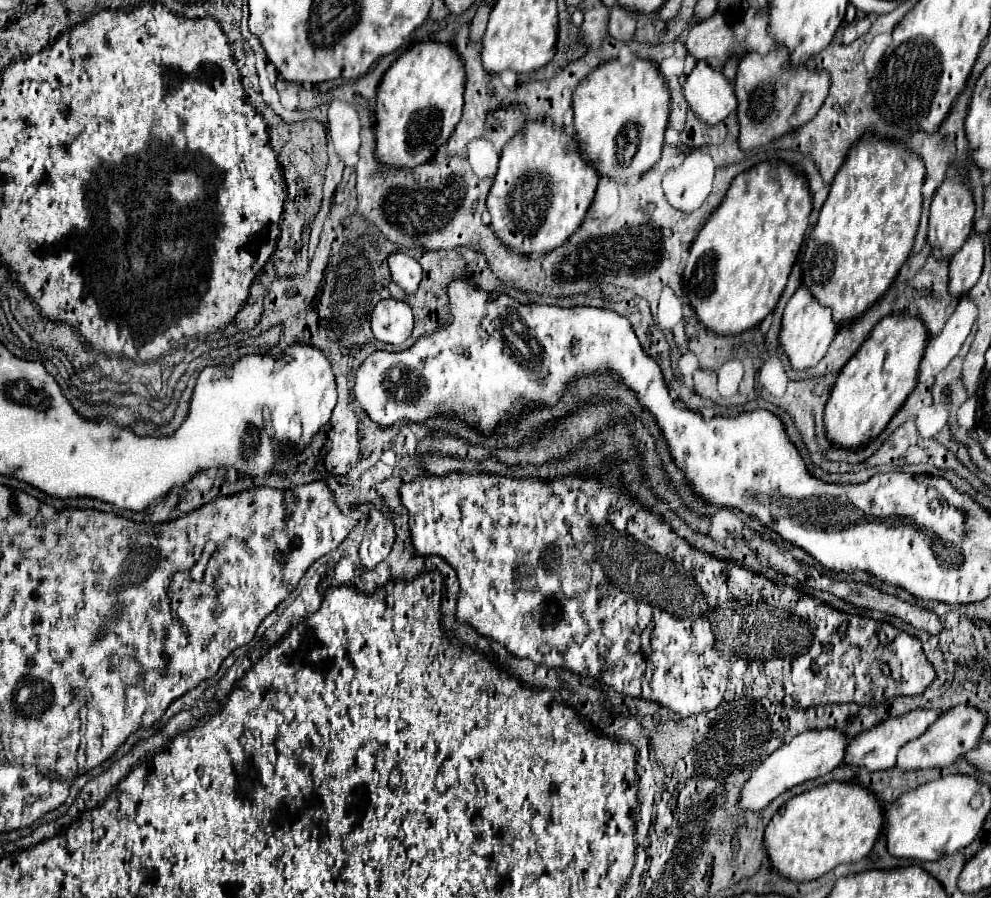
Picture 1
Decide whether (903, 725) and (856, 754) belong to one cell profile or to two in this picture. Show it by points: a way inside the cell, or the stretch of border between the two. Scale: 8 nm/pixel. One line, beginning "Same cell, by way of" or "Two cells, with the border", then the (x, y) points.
Same cell, by way of (884, 745), (871, 742)

